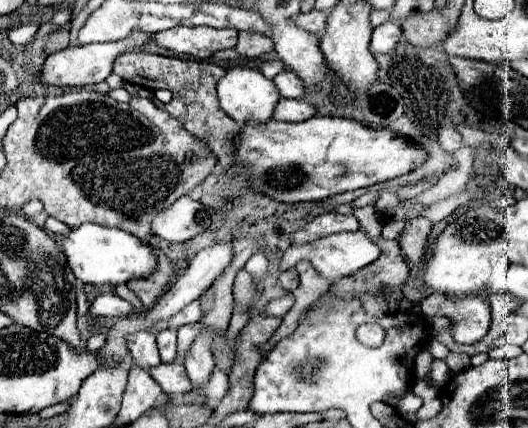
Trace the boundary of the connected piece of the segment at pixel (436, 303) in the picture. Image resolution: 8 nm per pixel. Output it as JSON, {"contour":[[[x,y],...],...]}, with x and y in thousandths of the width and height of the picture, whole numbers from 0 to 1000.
{"contour":[[[820,685],[797,703],[797,722],[805,736],[858,741],[854,778],[866,801],[900,801],[926,773],[930,731],[915,689],[873,689],[858,699],[843,685]]]}

